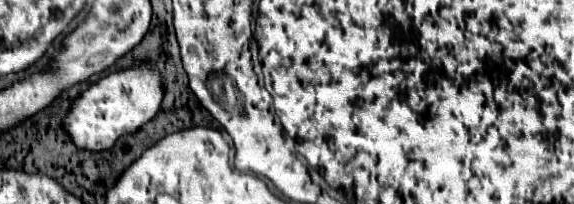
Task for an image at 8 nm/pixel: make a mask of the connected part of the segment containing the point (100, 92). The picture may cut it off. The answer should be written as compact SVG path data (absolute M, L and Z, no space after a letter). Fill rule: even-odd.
M139 64L113 72L97 80L87 92L73 100L69 114L63 118L63 128L79 148L107 150L125 132L135 132L151 120L161 106L161 74L151 64Z

